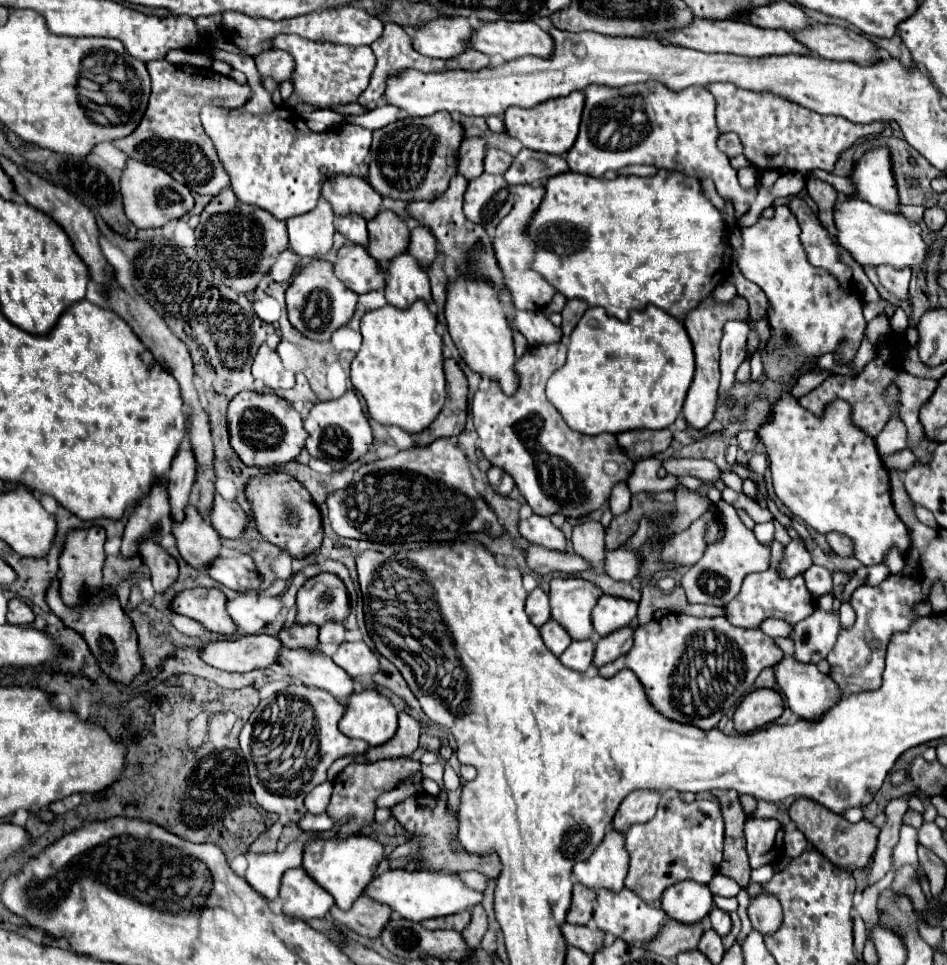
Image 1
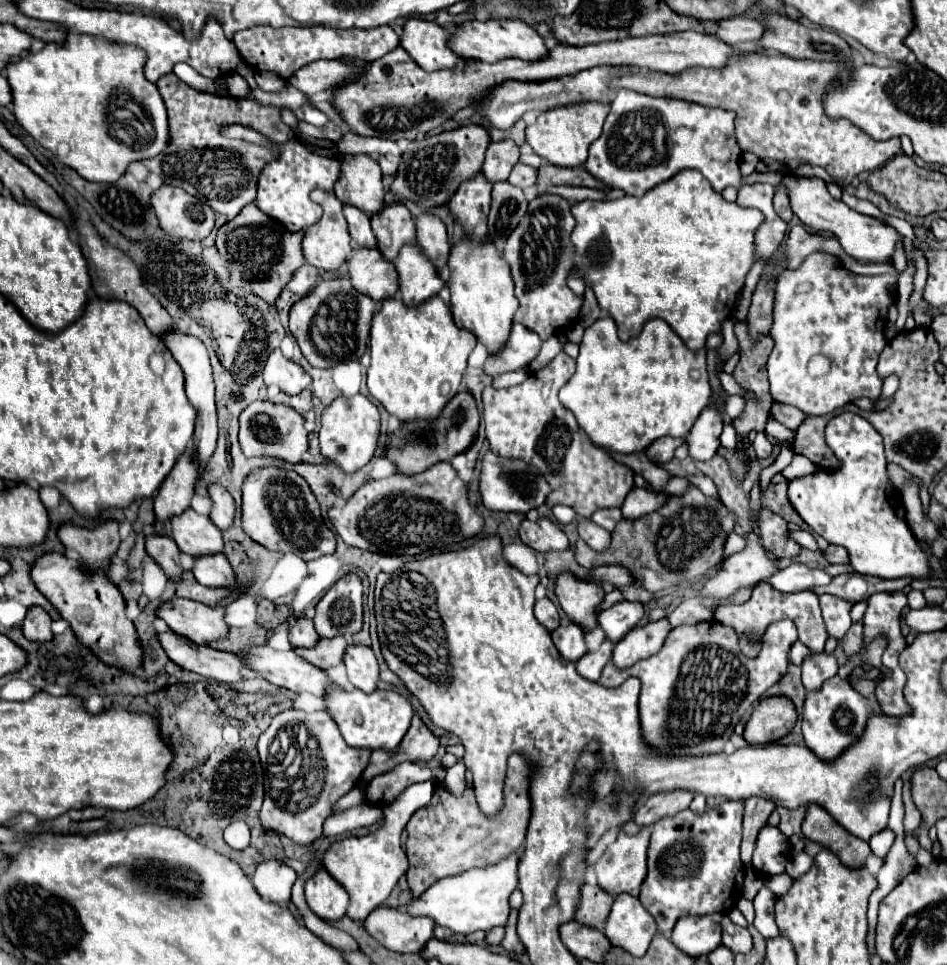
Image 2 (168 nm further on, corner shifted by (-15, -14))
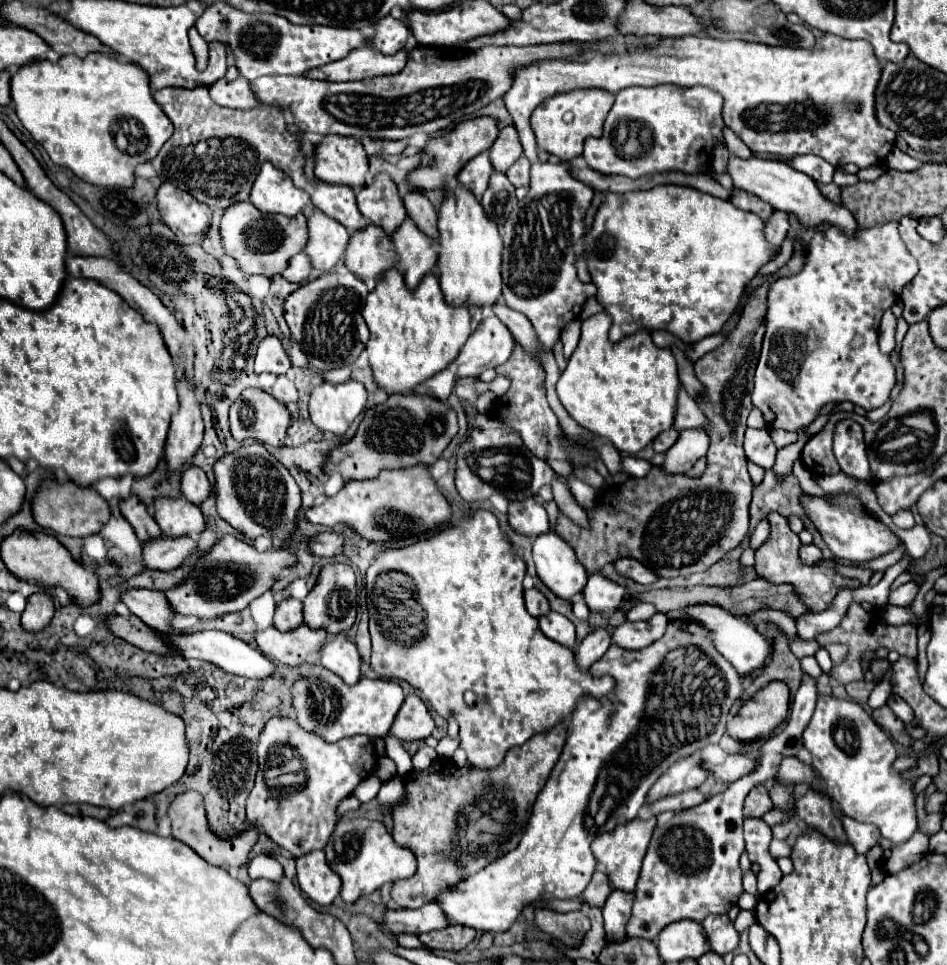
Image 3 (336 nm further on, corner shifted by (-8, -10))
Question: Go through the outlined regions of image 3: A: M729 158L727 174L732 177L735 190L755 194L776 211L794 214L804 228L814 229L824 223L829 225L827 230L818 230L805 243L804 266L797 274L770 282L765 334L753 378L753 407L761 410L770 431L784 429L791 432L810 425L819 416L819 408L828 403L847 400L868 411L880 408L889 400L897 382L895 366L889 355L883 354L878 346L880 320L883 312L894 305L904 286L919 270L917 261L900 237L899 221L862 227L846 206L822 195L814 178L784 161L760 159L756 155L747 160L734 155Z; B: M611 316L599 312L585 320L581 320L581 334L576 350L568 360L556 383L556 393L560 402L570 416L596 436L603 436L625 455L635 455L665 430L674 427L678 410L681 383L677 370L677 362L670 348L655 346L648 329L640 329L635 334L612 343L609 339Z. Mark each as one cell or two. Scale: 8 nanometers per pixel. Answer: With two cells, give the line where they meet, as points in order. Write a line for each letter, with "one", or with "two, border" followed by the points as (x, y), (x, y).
A: two, border (829, 226), (835, 225), (839, 227), (850, 237), (863, 227)
B: one

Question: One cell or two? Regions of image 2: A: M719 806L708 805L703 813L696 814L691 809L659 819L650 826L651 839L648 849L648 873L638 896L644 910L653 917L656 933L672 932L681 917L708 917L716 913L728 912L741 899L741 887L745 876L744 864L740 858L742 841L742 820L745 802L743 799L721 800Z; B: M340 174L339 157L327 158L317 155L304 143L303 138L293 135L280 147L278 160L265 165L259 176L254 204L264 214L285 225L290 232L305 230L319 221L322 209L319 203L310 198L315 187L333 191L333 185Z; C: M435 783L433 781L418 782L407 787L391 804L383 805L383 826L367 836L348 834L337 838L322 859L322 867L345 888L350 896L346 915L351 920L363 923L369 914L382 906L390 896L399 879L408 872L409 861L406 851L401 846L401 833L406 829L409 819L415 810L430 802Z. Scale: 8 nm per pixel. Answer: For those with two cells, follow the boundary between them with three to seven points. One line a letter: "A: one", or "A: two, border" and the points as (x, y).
A: one
B: one
C: one

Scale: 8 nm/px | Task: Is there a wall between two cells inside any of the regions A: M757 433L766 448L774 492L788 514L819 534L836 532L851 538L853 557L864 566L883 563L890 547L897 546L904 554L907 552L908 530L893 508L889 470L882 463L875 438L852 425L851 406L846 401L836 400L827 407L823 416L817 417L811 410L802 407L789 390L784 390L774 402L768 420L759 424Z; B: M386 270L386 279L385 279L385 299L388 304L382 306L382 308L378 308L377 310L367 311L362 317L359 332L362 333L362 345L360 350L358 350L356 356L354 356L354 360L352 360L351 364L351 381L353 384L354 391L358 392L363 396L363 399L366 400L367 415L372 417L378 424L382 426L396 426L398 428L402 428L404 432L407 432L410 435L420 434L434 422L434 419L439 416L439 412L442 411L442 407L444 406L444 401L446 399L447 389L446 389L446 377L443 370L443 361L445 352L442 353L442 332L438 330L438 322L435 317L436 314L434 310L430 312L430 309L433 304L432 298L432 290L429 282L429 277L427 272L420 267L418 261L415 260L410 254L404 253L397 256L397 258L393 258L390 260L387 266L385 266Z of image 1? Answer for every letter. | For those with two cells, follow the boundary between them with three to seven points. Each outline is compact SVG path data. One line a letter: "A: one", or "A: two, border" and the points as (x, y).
A: one
B: two, border (388, 304), (405, 309), (417, 300), (422, 300), (430, 306)

